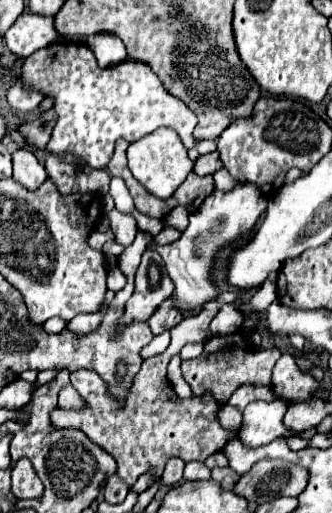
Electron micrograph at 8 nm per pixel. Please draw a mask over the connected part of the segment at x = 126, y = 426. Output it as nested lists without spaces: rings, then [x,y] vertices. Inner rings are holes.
[[[240,290],[221,293],[216,301],[207,303],[197,315],[186,315],[170,330],[171,343],[160,355],[150,357],[142,363],[140,373],[134,377],[130,395],[124,405],[116,403],[108,391],[102,377],[90,369],[78,369],[70,375],[76,391],[88,401],[88,407],[82,411],[54,409],[50,419],[54,427],[74,427],[82,429],[94,443],[104,447],[118,463],[118,475],[128,485],[134,485],[136,479],[148,469],[156,469],[156,479],[160,479],[162,469],[170,457],[182,457],[184,461],[204,461],[208,455],[224,449],[226,441],[236,433],[230,433],[218,423],[218,405],[206,403],[198,397],[180,399],[168,379],[166,367],[171,358],[179,354],[188,343],[205,343],[212,336],[209,325],[224,303],[233,303],[240,295]]]

